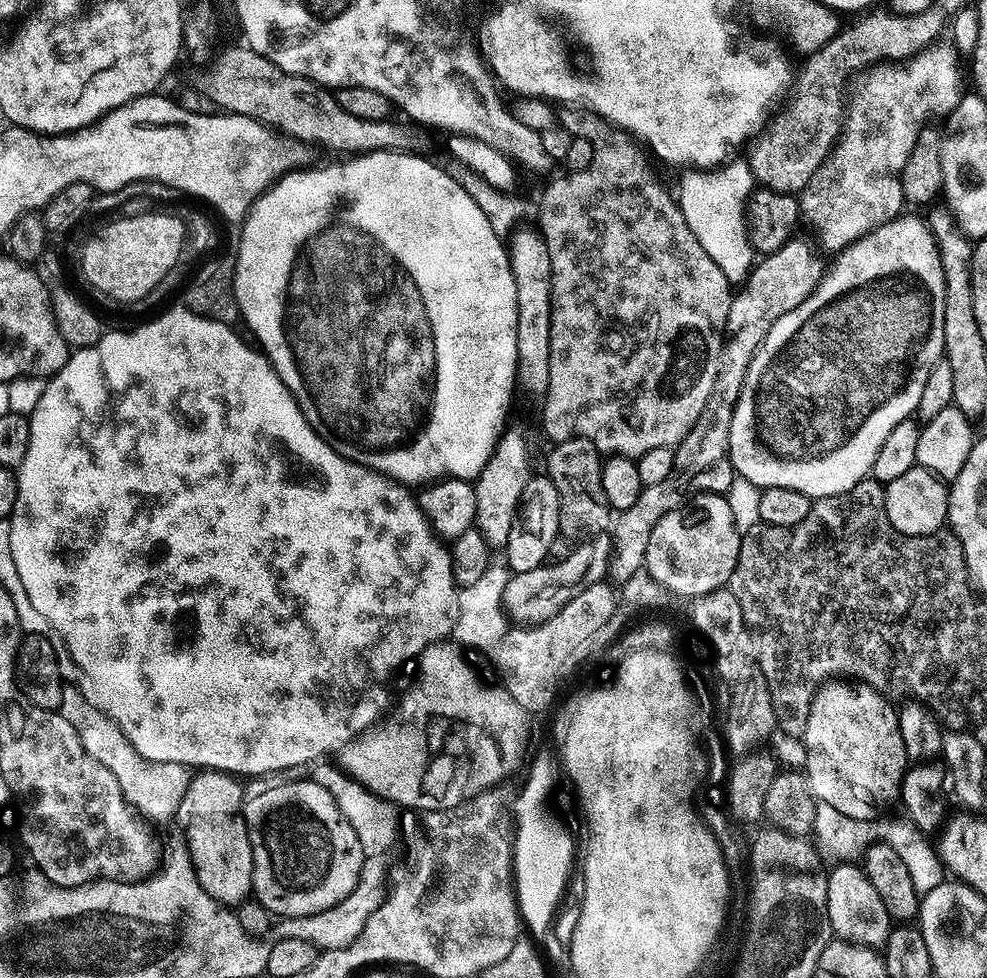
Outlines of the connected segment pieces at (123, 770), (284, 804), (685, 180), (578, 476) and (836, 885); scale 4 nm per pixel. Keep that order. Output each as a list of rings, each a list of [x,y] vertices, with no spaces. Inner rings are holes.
[[[65,687],[59,711],[66,722],[70,722],[74,730],[78,730],[78,738],[82,738],[82,746],[86,746],[89,754],[102,762],[102,766],[106,766],[110,774],[114,774],[114,778],[118,778],[118,786],[128,807],[148,822],[153,822],[159,816],[175,817],[176,811],[180,809],[180,800],[184,797],[186,781],[190,776],[189,769],[178,762],[154,762],[142,758],[142,754],[138,754],[138,750],[130,746],[122,730],[118,730],[116,723],[99,712],[79,687],[72,687]]]
[[[315,779],[292,780],[289,784],[276,784],[273,788],[268,788],[265,792],[258,793],[257,796],[249,795],[245,799],[242,815],[244,824],[248,827],[248,837],[250,838],[252,857],[254,858],[252,890],[255,899],[259,900],[260,905],[263,908],[267,908],[273,917],[292,916],[291,918],[311,918],[319,914],[322,910],[332,908],[338,902],[342,902],[342,898],[346,898],[355,890],[356,883],[360,877],[360,871],[366,859],[362,850],[362,842],[358,842],[358,834],[354,834],[354,826],[350,826],[350,822],[346,822],[342,810],[338,810],[338,802],[334,802],[334,798],[330,798],[328,791],[322,786],[318,786]]]
[[[747,159],[735,160],[713,170],[685,171],[681,175],[684,177],[680,180],[678,203],[686,218],[686,226],[690,226],[694,238],[702,242],[702,250],[714,258],[718,270],[726,274],[733,286],[739,286],[748,279],[754,267],[754,249],[748,241],[746,223],[748,198],[754,191],[754,181]]]
[[[579,438],[552,444],[550,450],[552,453],[548,456],[546,475],[552,480],[554,490],[558,490],[559,535],[566,536],[573,542],[583,542],[607,533],[610,528],[610,509],[606,494],[602,494],[600,482],[601,453],[596,451],[589,440]]]
[[[840,864],[828,872],[828,917],[835,939],[877,950],[883,949],[894,927],[882,898],[878,898],[878,890],[874,890],[874,882],[870,882],[863,867],[852,864]]]

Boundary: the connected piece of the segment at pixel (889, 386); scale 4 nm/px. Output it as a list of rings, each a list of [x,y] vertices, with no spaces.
[[[901,214],[894,220],[887,220],[872,232],[868,232],[860,240],[848,245],[839,253],[836,261],[818,282],[818,286],[790,314],[782,314],[774,326],[766,334],[766,338],[756,347],[754,358],[746,370],[746,378],[742,382],[742,390],[730,418],[730,436],[728,438],[728,461],[737,477],[750,482],[763,490],[765,488],[781,488],[796,490],[810,498],[821,496],[837,496],[850,489],[871,473],[874,458],[878,458],[878,450],[882,450],[882,442],[890,435],[890,430],[898,426],[898,422],[909,419],[916,412],[918,398],[922,398],[922,390],[926,387],[926,378],[930,378],[930,370],[934,370],[934,362],[944,354],[942,342],[942,306],[944,305],[944,284],[939,256],[935,251],[935,241],[928,232],[923,221],[916,216]]]

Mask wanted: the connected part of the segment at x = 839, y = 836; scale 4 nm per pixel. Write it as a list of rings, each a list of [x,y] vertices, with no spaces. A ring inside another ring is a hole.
[[[820,814],[816,817],[815,831],[819,834],[820,840],[824,844],[860,844],[867,846],[873,842],[890,844],[898,846],[898,851],[902,862],[906,862],[906,870],[910,870],[910,878],[918,890],[929,892],[934,890],[934,886],[943,884],[946,879],[946,869],[937,856],[935,851],[930,852],[923,840],[924,836],[911,820],[901,818],[901,820],[888,820],[881,818],[879,820],[851,820],[845,816],[835,814]]]

